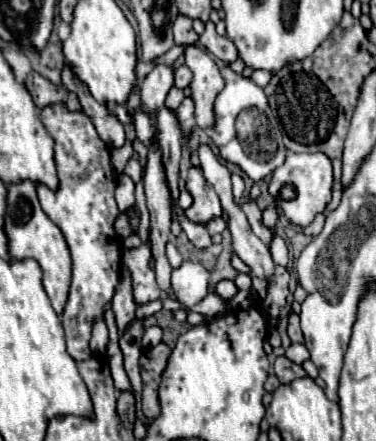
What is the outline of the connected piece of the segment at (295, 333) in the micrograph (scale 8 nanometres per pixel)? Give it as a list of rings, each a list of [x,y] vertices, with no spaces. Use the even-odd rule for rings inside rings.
[[[291,313],[291,315],[289,315],[289,325],[287,325],[287,333],[289,333],[291,341],[303,343],[303,335],[301,335],[301,329],[299,329],[299,315],[295,315],[295,313]]]

